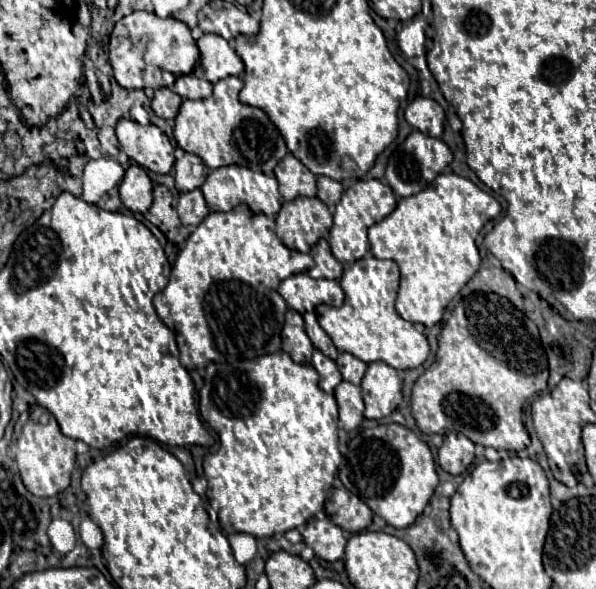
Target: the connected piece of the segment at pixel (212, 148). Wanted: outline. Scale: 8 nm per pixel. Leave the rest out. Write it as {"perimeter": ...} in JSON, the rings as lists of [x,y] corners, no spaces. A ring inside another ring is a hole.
{"perimeter":[[[226,77],[214,85],[214,93],[210,97],[200,101],[182,101],[174,119],[174,139],[184,151],[198,155],[208,169],[248,165],[252,171],[274,175],[274,167],[288,153],[288,147],[276,125],[262,109],[238,101],[242,85],[240,77]]]}

